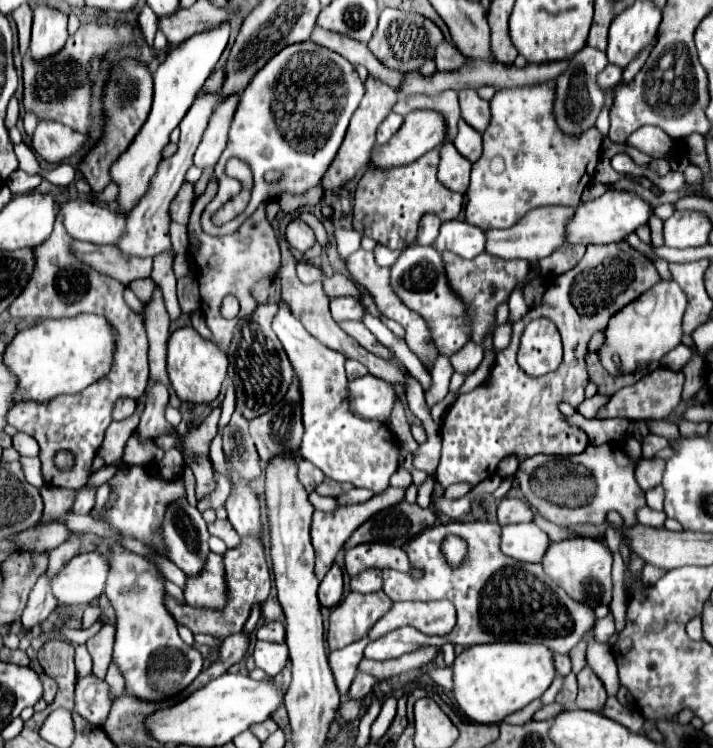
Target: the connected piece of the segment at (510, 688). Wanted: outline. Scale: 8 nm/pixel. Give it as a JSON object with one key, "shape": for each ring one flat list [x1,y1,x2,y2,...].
{"shape":[[478,644,464,648,454,664,454,696,460,710,480,724,500,724,508,714,540,698,556,676,552,652,540,644]]}

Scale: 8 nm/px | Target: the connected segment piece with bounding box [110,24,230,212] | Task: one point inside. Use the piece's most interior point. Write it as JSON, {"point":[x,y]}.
{"point":[179,78]}

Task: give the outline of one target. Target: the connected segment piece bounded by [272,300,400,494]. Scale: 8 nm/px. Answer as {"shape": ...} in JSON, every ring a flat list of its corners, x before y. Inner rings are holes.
{"shape":[[280,300,278,302,280,310,272,322,272,328,276,332,276,336,280,338,290,364,294,368,296,378,300,380,300,396,302,396,302,422,304,422,304,438,302,438,302,446,300,446,300,456,308,462,312,462,314,466,318,466,328,478,338,480,338,482,350,482,358,488,368,488,374,494,384,492,390,486,390,476,398,470,398,458,400,458,400,442,398,438,392,434,392,430,382,424,382,422,374,422,374,420,364,420,358,418,350,412,348,408,348,398,344,396,344,392,348,392,348,378,344,372,344,362,346,358,336,352,330,350,328,346,322,346,302,324,300,320,296,320,292,316,292,312,288,310,288,306]]}

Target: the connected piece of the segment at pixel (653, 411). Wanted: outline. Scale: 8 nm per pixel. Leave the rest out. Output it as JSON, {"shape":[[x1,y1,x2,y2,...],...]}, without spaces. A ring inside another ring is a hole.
{"shape":[[656,368,652,372,648,372,646,376,642,376,636,384,632,386,624,386,622,390,618,390,604,408,600,408,596,418,614,418,614,416,622,416,628,420,646,420,646,418,654,418,654,420,662,420,666,418,682,400,682,384,684,384,684,374,682,372,674,372,670,368]]}

